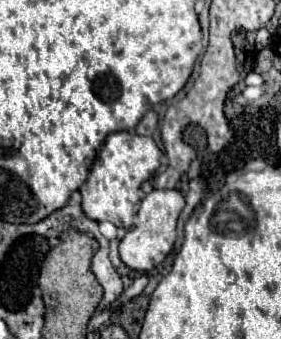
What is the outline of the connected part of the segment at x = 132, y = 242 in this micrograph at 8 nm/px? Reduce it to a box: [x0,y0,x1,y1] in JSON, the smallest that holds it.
[120,190,184,272]

